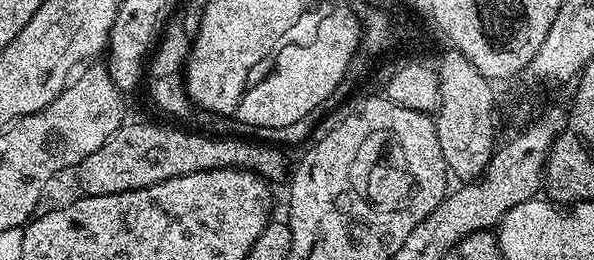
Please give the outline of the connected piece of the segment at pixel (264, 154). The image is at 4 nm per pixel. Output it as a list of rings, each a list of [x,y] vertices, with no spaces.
[[[136,121],[133,125],[121,125],[118,131],[114,131],[114,135],[110,135],[110,139],[106,139],[106,143],[102,143],[102,147],[98,147],[98,151],[94,151],[94,155],[86,155],[84,162],[79,165],[80,185],[84,188],[81,190],[89,197],[114,195],[211,169],[250,169],[265,179],[280,177],[284,173],[284,153],[272,145],[263,145],[260,141],[247,141],[244,137],[211,137],[208,133],[191,133],[192,129],[183,124],[168,124],[170,125],[159,125],[156,121]]]

